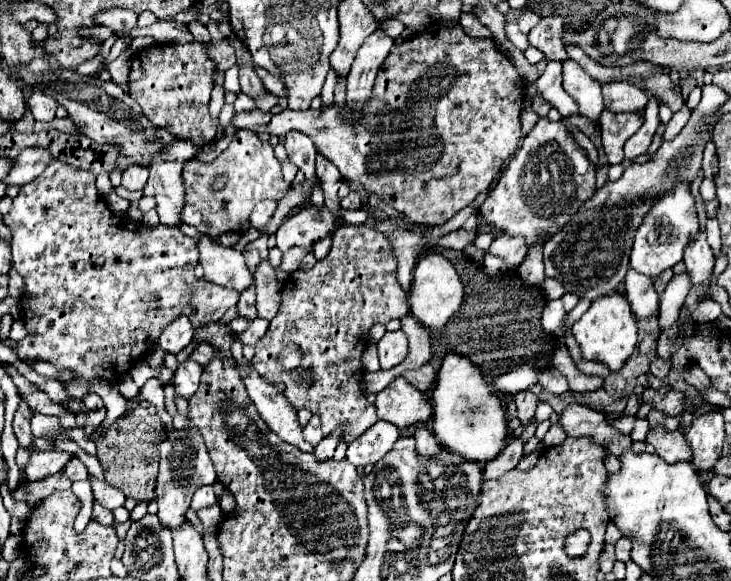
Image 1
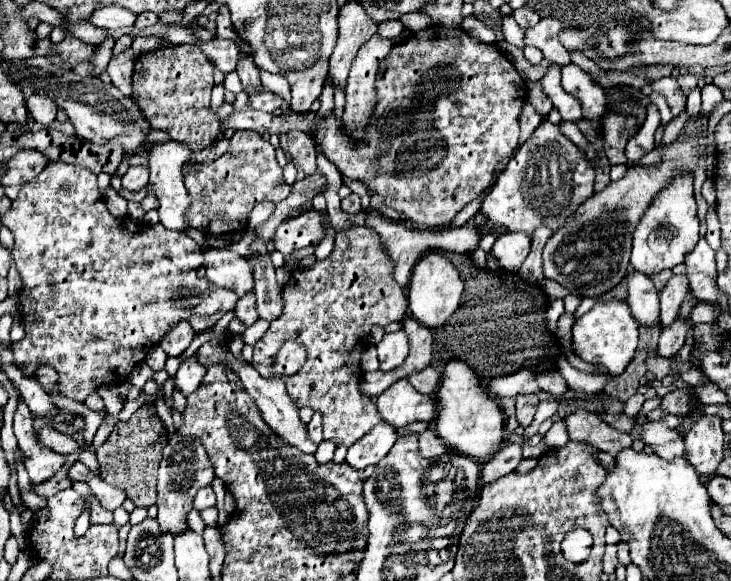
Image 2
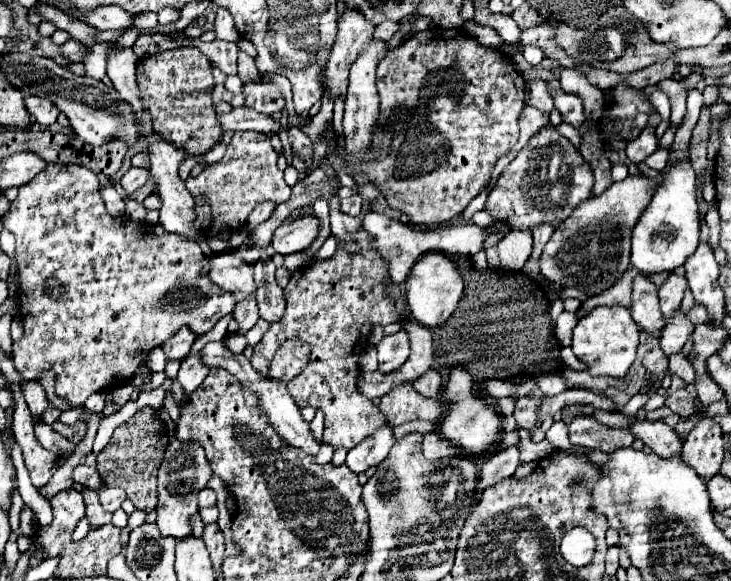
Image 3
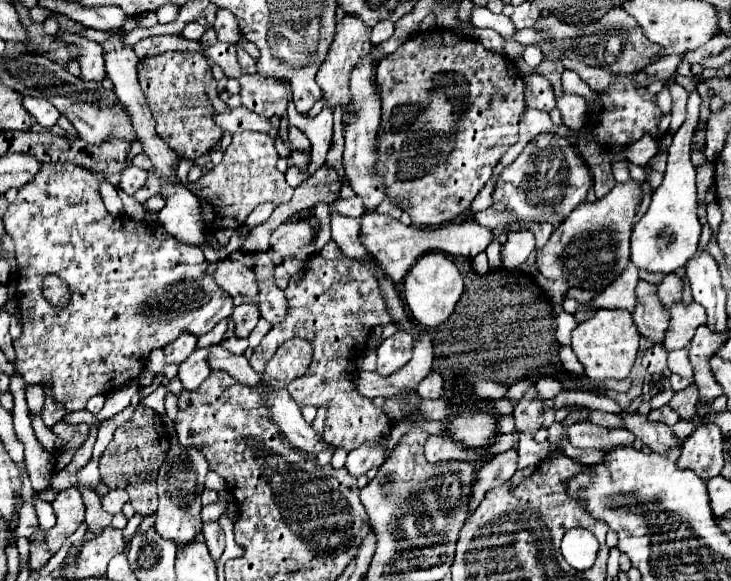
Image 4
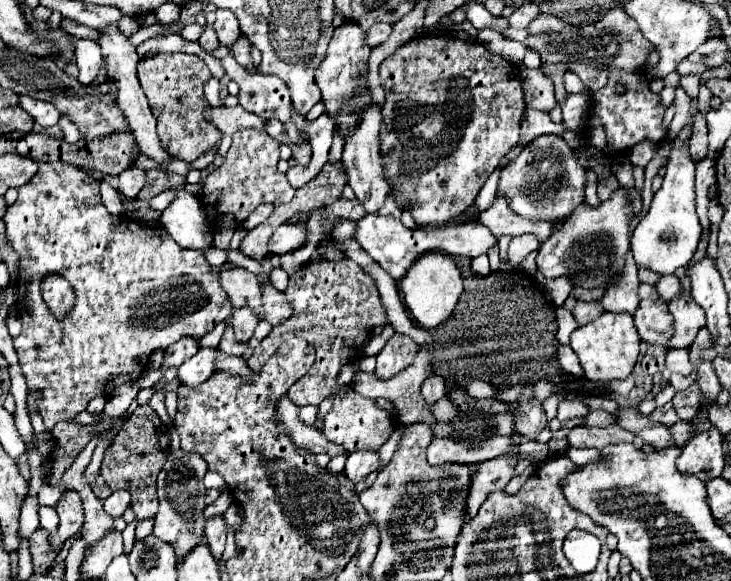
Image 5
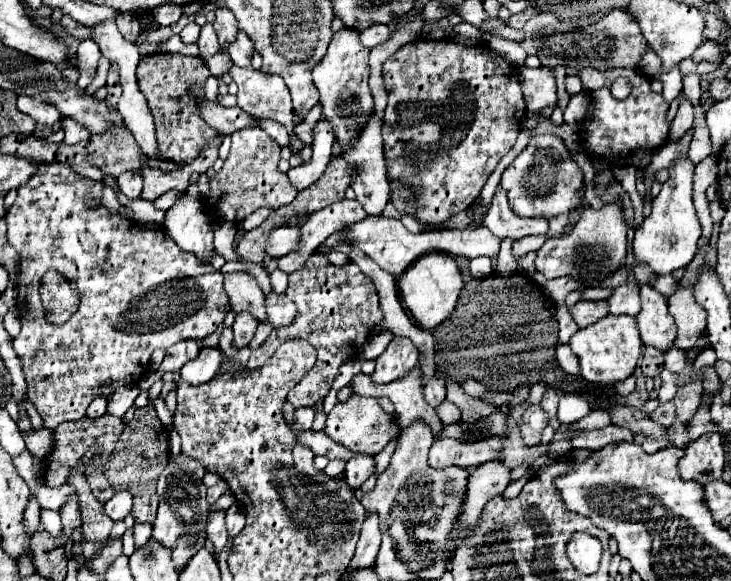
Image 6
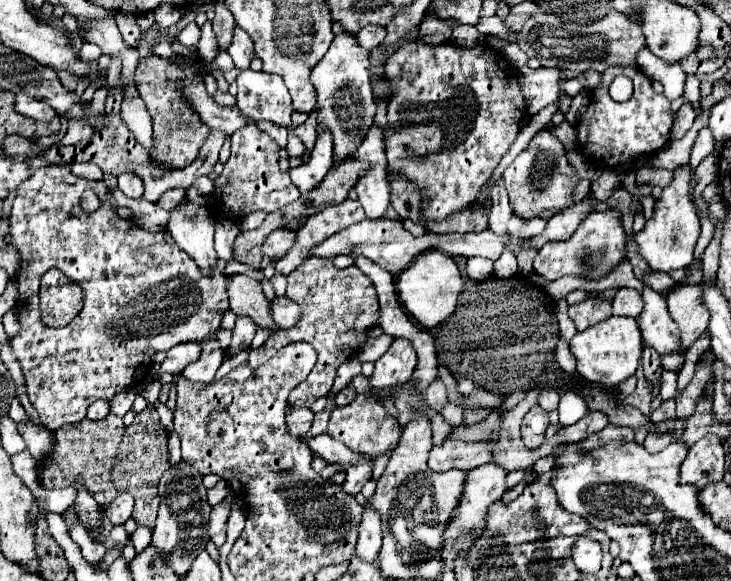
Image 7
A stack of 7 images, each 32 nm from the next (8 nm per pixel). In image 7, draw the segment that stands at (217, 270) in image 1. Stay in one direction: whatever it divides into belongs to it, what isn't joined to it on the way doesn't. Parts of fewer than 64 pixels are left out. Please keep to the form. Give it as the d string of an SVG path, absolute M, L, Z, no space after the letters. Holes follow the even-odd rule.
M236 274L228 280L226 288L228 288L228 296L230 296L230 310L236 316L252 318L258 328L266 328L270 332L278 330L278 326L270 314L270 310L272 310L268 304L270 300L264 296L262 286L256 280L252 280L244 274Z

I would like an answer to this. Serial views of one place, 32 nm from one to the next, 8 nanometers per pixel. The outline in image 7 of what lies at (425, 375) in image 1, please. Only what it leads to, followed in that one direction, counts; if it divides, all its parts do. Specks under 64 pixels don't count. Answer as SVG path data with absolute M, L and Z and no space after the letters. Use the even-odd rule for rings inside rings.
M440 378L430 384L430 388L426 392L426 402L438 414L442 412L440 408L444 408L448 404L448 392L446 392L446 386L444 386L444 382Z

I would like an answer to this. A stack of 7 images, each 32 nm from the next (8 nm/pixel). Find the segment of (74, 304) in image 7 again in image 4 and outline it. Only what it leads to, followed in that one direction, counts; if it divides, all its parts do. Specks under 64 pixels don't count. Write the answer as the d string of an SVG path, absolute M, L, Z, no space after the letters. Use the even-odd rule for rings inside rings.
M46 276L46 280L42 282L42 294L56 308L64 308L70 302L70 290L58 276Z

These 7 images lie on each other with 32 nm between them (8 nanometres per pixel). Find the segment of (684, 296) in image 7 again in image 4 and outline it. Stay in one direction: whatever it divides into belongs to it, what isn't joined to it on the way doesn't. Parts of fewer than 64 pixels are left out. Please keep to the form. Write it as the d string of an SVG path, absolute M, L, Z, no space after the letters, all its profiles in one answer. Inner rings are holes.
M680 300L670 308L670 314L672 314L672 322L670 322L668 336L664 340L666 352L684 348L694 338L696 328L706 324L706 312L696 302L692 302L690 306L684 306L684 302Z

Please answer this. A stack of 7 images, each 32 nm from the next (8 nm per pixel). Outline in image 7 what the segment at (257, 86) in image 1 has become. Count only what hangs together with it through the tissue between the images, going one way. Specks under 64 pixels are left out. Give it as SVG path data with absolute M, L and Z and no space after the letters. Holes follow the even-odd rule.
M238 26L234 28L234 38L228 48L228 54L232 56L236 68L248 68L254 58L254 44L252 44L250 36Z

